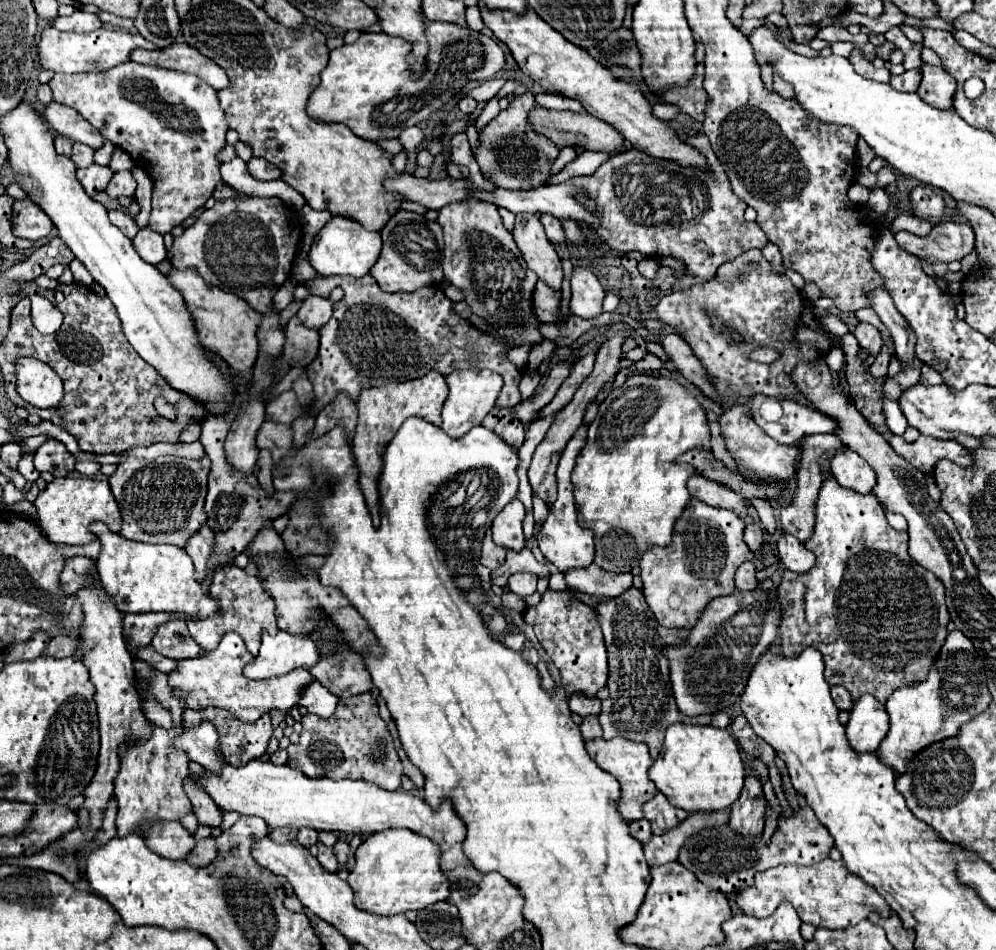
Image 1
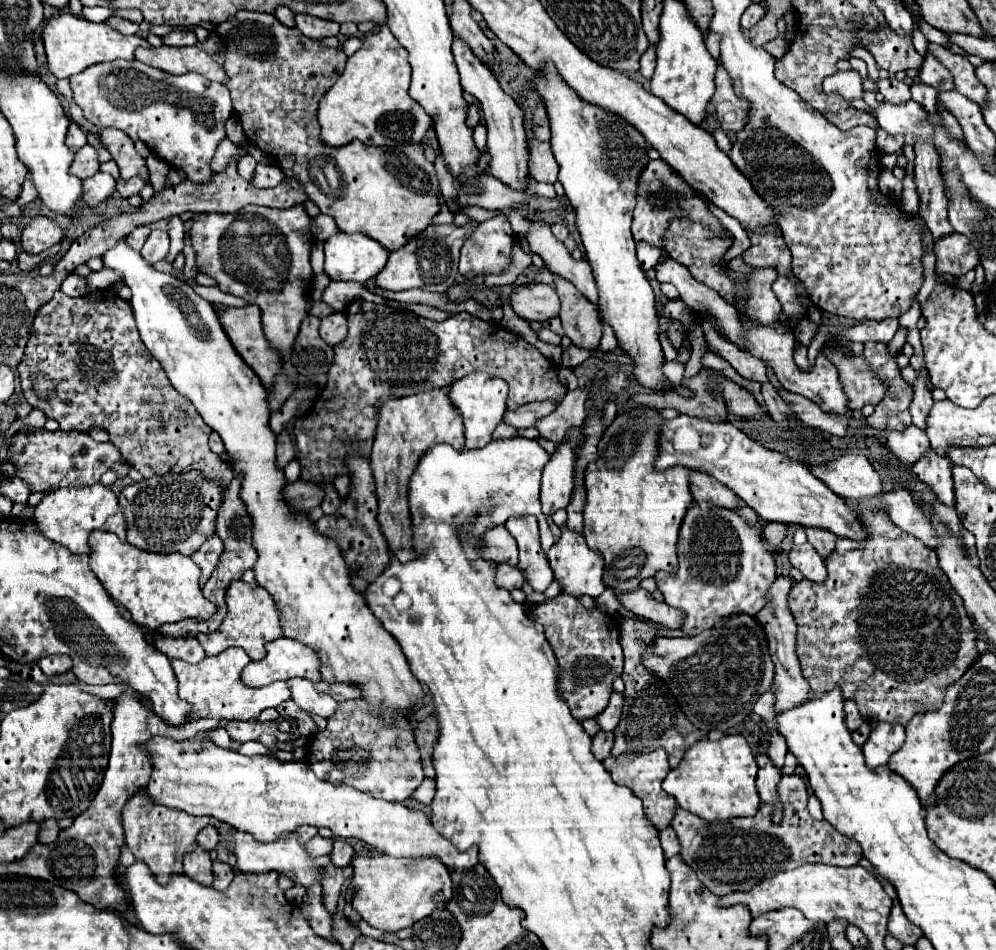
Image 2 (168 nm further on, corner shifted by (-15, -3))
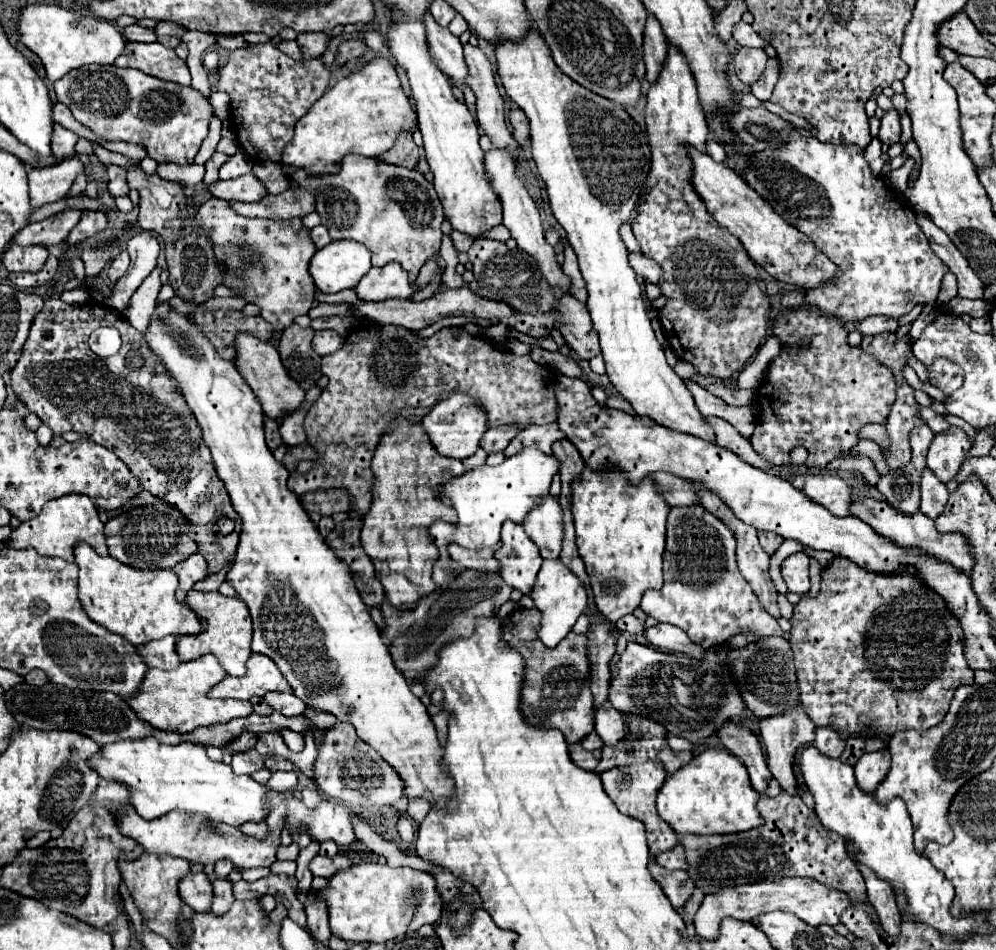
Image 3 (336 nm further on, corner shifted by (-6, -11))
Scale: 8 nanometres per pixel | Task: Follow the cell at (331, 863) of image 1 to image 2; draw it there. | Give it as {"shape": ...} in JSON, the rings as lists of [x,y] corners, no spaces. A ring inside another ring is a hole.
{"shape":[[[327,865],[325,867],[325,877],[323,877],[323,905],[325,909],[333,915],[335,909],[337,909],[337,899],[339,899],[339,889],[343,885],[345,879],[349,879],[353,875],[353,869],[351,867],[345,867],[345,869],[339,869],[335,865]]]}

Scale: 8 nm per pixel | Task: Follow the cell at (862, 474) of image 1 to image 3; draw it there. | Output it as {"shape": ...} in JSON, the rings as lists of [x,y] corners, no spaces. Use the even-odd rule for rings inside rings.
{"shape":[[[804,473],[792,477],[792,485],[802,489],[816,503],[824,503],[824,507],[830,513],[838,517],[848,515],[848,507],[854,497],[854,487],[848,483],[848,479],[838,477],[834,473],[822,473],[822,475]]]}

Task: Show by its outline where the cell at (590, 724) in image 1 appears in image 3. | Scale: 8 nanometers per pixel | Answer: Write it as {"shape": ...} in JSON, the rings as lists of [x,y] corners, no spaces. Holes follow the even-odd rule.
{"shape":[[[572,745],[572,747],[570,747],[570,757],[572,757],[572,761],[574,761],[578,767],[586,769],[586,771],[594,771],[594,769],[596,769],[596,765],[598,765],[598,761],[600,761],[600,753],[602,753],[602,749],[586,751],[586,749],[582,749],[580,745]]]}

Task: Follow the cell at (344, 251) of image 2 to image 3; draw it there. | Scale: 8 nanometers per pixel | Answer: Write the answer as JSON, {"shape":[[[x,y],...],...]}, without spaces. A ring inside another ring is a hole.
{"shape":[[[332,241],[310,261],[310,275],[322,293],[354,289],[370,271],[370,251],[356,241]]]}

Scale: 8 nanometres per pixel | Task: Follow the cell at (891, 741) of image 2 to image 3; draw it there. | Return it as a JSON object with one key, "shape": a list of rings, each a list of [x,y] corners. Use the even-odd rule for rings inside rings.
{"shape":[[[880,749],[872,753],[864,753],[856,763],[856,783],[862,785],[862,791],[874,791],[882,781],[882,775],[890,769],[890,751]]]}

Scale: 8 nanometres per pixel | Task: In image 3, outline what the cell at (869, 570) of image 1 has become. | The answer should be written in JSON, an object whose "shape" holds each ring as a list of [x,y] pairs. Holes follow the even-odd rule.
{"shape":[[[834,557],[830,565],[822,573],[822,587],[816,597],[802,595],[802,599],[794,605],[794,615],[790,619],[792,631],[790,631],[790,647],[794,653],[794,667],[796,667],[796,677],[798,677],[798,691],[800,691],[800,701],[810,715],[810,719],[816,725],[834,725],[838,731],[846,735],[894,735],[896,731],[904,729],[930,729],[936,723],[940,723],[948,711],[950,699],[954,697],[954,691],[960,685],[972,683],[974,681],[974,671],[968,667],[966,657],[964,657],[964,629],[958,621],[958,617],[946,607],[946,601],[930,589],[916,573],[916,567],[908,565],[900,573],[872,573],[866,571],[848,561],[846,557]]]}

